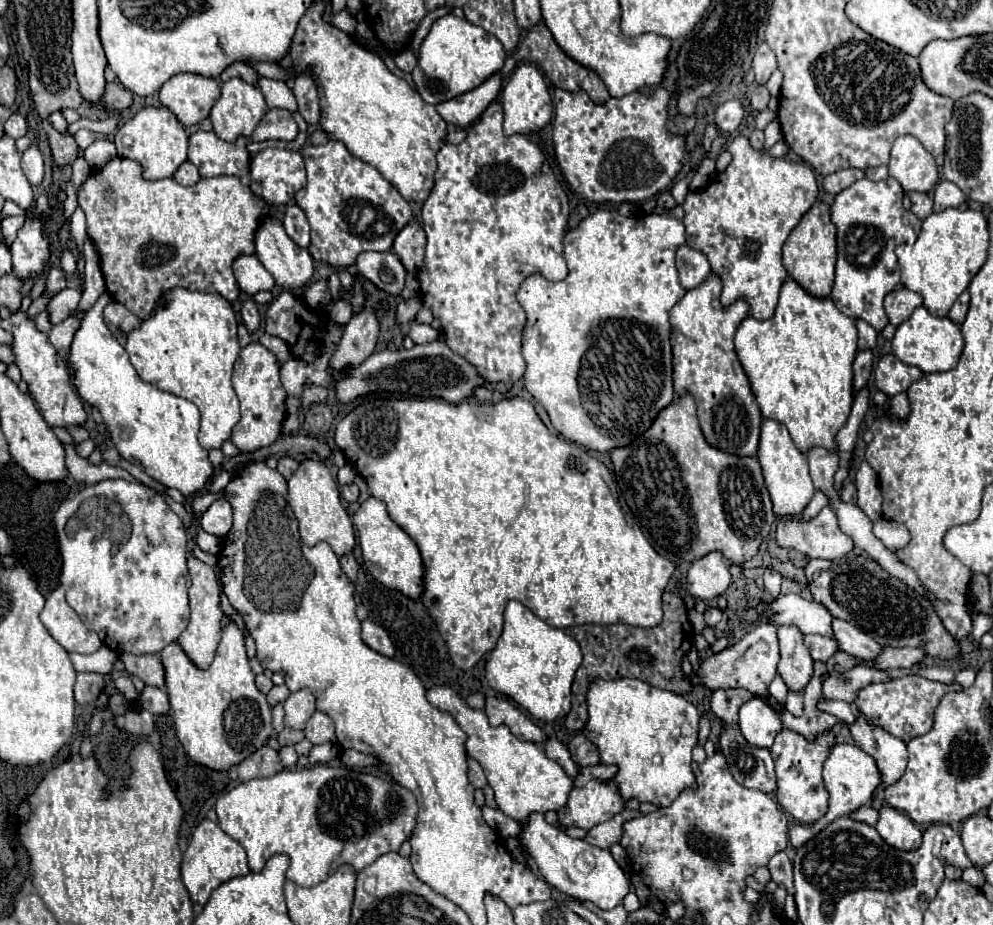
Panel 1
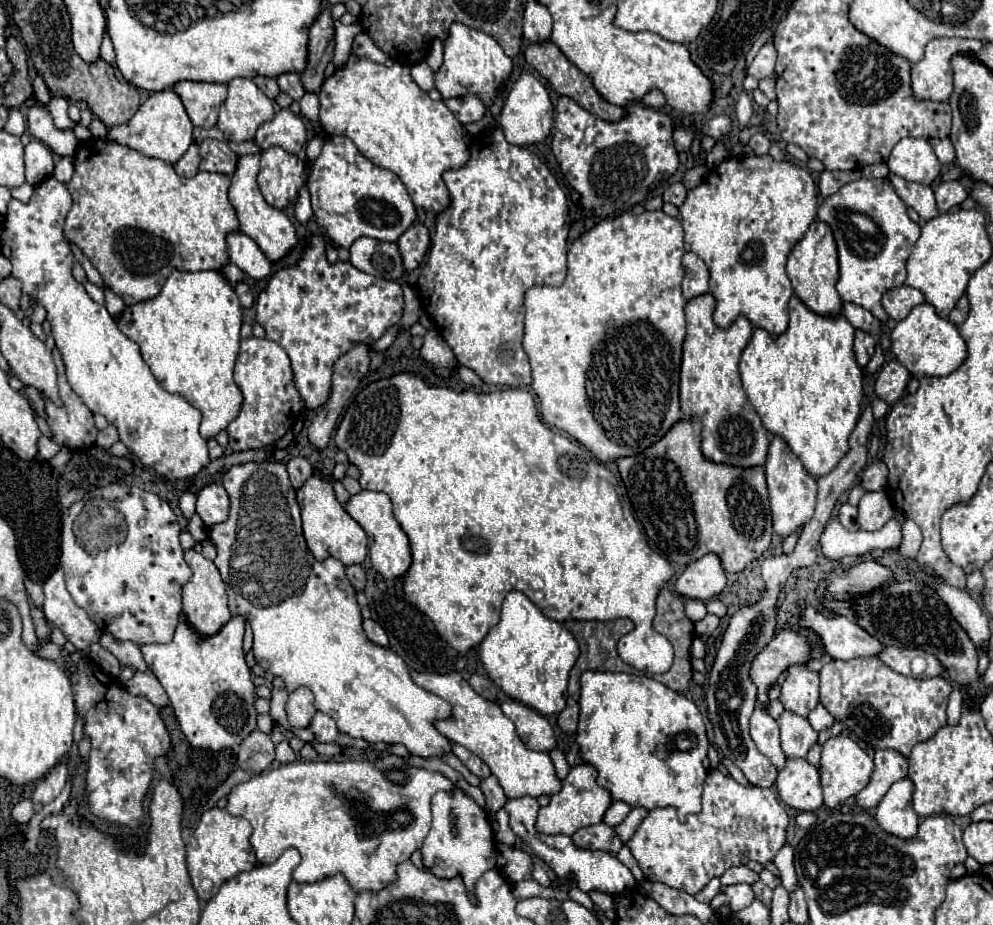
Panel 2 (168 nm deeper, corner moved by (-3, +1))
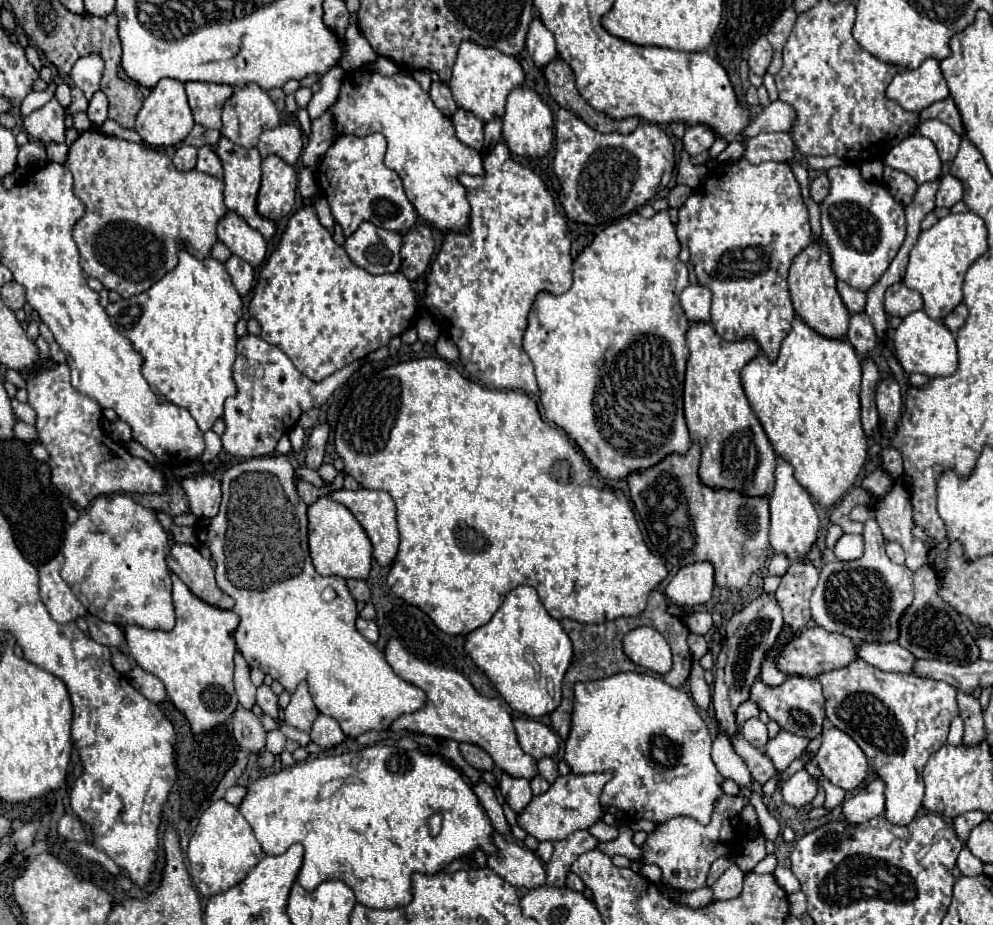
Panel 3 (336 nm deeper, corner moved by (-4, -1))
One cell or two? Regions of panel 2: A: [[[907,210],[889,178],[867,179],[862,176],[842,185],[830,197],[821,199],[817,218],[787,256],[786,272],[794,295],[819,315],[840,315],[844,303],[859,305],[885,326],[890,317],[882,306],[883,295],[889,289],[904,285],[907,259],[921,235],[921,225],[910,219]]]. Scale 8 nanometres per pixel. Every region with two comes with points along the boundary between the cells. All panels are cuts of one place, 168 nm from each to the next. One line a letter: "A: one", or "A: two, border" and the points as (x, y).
A: two, border (817, 218), (830, 228), (834, 238), (838, 258), (838, 280), (835, 287), (843, 303)

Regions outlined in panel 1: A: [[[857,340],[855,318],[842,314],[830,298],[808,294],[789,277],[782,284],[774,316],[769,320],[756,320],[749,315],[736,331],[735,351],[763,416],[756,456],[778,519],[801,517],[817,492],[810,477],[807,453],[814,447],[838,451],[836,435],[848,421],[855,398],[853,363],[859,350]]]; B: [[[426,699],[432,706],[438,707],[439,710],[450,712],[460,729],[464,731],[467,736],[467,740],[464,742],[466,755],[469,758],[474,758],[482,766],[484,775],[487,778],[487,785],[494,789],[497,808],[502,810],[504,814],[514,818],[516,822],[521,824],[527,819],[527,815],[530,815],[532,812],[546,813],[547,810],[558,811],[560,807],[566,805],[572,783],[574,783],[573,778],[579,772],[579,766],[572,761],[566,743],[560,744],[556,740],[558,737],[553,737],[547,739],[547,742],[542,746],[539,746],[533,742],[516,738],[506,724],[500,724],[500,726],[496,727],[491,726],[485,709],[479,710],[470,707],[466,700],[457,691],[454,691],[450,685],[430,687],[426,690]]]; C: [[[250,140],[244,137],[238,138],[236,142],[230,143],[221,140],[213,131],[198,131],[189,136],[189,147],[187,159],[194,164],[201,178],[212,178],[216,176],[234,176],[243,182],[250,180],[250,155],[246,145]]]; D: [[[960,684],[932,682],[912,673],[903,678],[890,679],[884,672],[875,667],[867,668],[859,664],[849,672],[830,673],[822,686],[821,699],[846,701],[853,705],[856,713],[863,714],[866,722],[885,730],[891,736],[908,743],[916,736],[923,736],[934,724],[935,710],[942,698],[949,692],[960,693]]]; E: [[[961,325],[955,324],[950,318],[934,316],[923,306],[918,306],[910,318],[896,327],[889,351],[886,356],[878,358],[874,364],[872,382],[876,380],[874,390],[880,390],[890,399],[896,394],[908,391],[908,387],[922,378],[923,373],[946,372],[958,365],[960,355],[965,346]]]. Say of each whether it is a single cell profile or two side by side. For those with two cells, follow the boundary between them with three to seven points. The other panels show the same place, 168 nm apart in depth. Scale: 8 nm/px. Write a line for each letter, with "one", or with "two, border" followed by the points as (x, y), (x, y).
A: two, border (763, 419), (768, 418), (779, 421), (787, 429), (793, 443), (806, 455)
B: two, border (542, 746), (541, 748), (545, 754), (553, 759), (572, 778)
C: one
D: two, border (889, 678), (885, 681), (872, 681), (864, 685), (854, 695), (851, 703)
E: two, border (889, 351), (905, 363), (915, 365), (922, 373)

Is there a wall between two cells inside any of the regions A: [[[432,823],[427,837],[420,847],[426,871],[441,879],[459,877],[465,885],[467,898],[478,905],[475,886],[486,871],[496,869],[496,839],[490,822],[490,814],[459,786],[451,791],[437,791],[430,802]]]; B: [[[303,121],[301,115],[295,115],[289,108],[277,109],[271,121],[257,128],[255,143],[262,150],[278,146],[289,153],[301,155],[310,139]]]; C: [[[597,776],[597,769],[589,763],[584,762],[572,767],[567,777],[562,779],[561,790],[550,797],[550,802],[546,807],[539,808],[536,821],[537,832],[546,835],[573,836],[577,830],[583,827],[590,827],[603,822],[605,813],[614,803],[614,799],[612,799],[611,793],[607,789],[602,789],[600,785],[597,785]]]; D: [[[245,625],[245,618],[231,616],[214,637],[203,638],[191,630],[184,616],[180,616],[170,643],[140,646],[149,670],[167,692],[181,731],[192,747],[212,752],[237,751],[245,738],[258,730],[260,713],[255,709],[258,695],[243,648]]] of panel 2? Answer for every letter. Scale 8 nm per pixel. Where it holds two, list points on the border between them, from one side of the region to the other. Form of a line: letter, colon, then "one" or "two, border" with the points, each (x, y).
A: one
B: one
C: one
D: one

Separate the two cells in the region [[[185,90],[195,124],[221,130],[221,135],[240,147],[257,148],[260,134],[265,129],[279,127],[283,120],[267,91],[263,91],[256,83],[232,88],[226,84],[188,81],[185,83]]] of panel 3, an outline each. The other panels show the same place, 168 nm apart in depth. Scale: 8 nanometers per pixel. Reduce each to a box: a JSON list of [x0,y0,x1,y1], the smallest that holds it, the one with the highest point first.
[[185,81,235,130],[221,83,282,148]]

